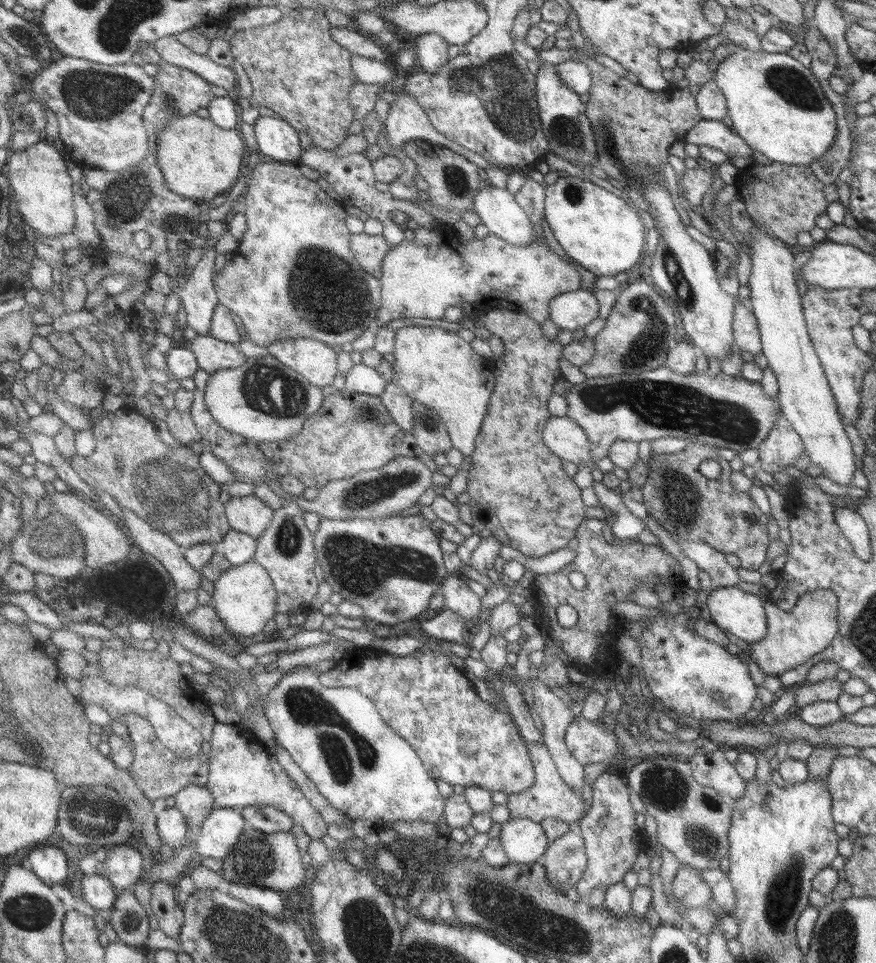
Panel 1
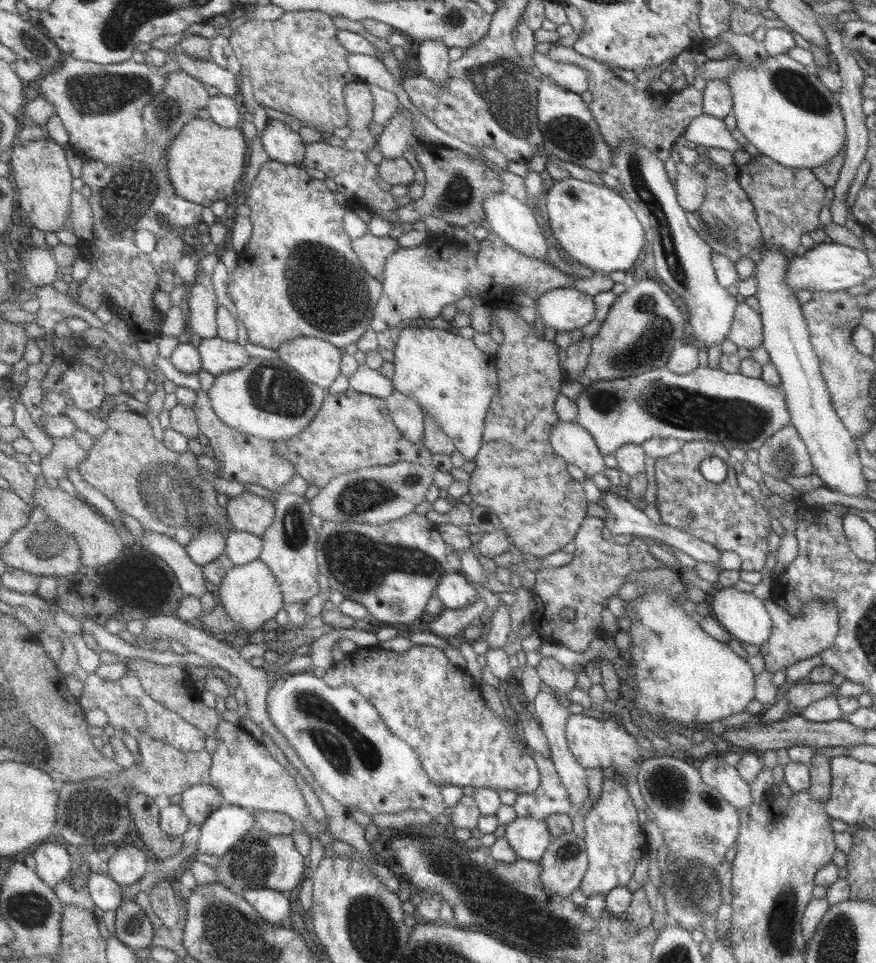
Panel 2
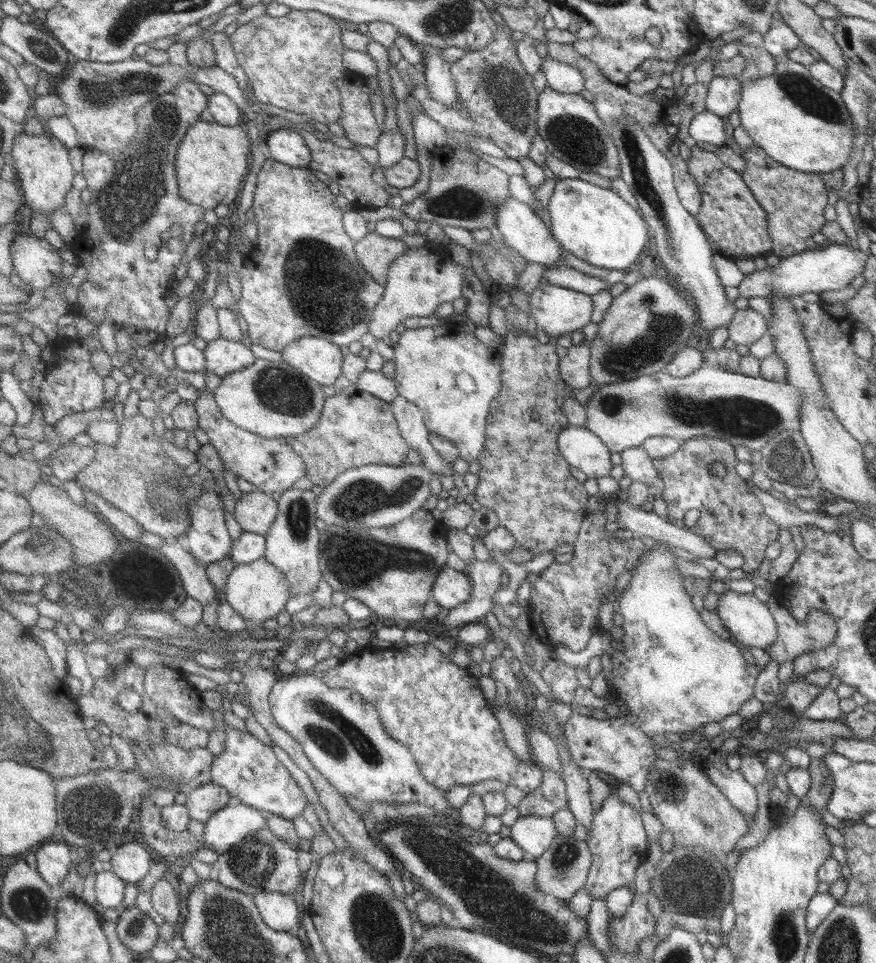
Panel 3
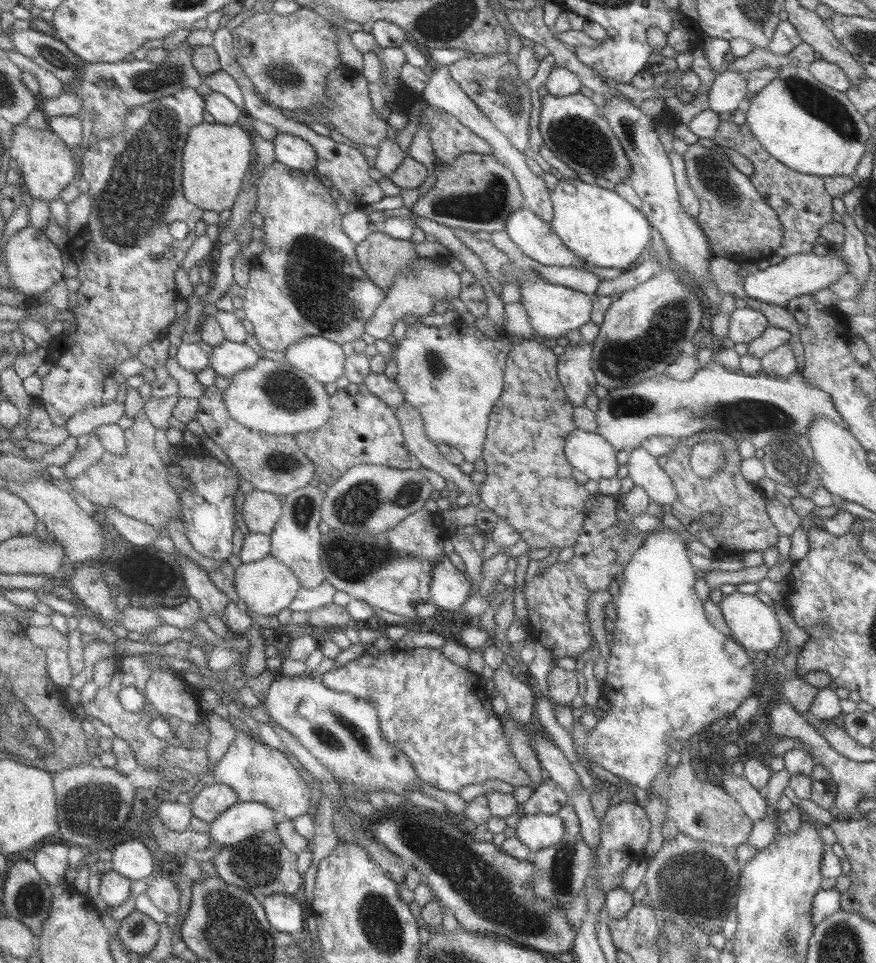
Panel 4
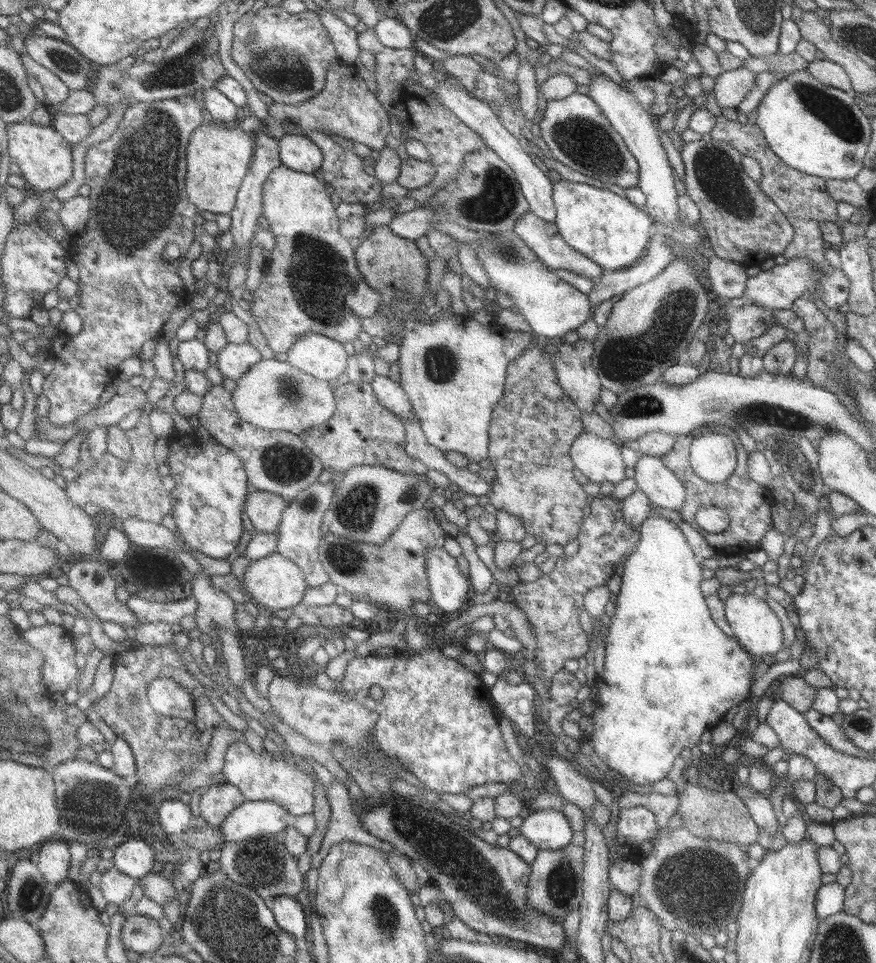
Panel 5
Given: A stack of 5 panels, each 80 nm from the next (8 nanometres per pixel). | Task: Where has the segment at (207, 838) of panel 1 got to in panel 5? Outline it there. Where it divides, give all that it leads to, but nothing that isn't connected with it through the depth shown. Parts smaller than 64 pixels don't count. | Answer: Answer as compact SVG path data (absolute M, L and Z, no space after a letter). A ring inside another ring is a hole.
M246 800L219 827L228 842L241 842L281 834L293 821L292 812L283 805L273 801Z

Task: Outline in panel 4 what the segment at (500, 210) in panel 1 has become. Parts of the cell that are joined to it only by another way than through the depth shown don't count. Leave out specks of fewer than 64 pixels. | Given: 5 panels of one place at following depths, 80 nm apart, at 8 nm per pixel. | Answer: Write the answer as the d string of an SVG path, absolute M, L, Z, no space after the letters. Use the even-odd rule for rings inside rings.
M530 209L513 210L503 230L525 256L543 266L571 266L583 269L583 261L561 244L560 238Z

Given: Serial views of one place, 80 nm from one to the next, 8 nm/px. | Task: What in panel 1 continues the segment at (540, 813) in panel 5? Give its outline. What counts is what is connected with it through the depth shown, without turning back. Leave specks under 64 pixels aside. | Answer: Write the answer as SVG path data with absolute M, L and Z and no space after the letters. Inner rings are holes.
M509 818L501 824L498 839L508 862L515 864L540 861L549 844L541 825L526 818Z

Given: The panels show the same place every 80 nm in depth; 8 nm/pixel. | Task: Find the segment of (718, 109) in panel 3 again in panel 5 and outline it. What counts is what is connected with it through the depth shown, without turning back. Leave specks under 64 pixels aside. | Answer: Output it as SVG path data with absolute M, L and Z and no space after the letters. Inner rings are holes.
M737 67L729 71L722 71L715 78L713 94L717 106L735 108L743 97L751 90L756 74L746 68Z

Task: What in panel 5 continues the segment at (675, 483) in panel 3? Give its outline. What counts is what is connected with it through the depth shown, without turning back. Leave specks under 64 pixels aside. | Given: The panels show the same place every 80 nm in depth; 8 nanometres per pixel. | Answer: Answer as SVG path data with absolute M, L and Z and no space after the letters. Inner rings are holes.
M711 423L697 428L692 433L676 436L672 448L660 456L663 466L673 472L673 474L681 481L682 487L685 489L685 502L683 503L683 506L677 510L684 520L683 522L687 522L689 526L693 527L694 530L696 530L706 542L720 554L723 550L729 552L729 548L745 550L745 548L755 548L755 546L759 546L759 541L763 534L765 534L765 531L772 527L770 510L771 506L775 503L774 499L769 493L769 488L757 484L757 482L751 480L749 475L747 475L747 456L748 453L745 452L738 440L736 429L730 429L729 427L718 424L713 425ZM713 431L716 432L715 434L727 436L727 438L731 440L737 455L736 465L731 476L726 478L723 482L716 482L715 484L705 482L698 476L695 476L688 463L688 451L691 440L697 438L697 436L701 436L701 434L707 434L706 432ZM709 505L720 508L727 513L729 524L723 532L709 534L708 532L699 529L696 525L696 522L694 521L694 512L697 508Z

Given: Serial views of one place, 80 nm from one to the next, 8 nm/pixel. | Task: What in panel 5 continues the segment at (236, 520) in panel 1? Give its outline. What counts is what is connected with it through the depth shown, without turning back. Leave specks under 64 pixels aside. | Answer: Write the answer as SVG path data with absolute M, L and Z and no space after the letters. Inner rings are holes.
M252 489L245 512L256 532L277 533L288 503L277 493Z

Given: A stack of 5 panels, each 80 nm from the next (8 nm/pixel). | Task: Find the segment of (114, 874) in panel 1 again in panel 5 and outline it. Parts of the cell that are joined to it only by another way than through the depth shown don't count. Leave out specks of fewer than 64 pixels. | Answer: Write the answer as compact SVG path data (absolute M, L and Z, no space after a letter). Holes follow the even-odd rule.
M128 840L114 850L116 867L137 880L153 870L153 862L155 862L155 852L145 840Z

